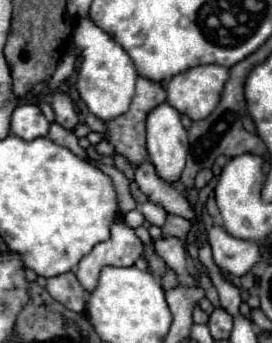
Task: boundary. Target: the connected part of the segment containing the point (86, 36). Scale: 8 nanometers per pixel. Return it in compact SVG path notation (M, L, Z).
M86 17L76 27L74 45L80 49L80 57L82 57L76 87L80 93L80 99L86 103L90 113L94 113L102 121L114 119L114 117L126 113L130 107L130 101L136 93L138 71L136 71L134 61L130 59L130 55L116 43L114 33L98 27L90 17Z

